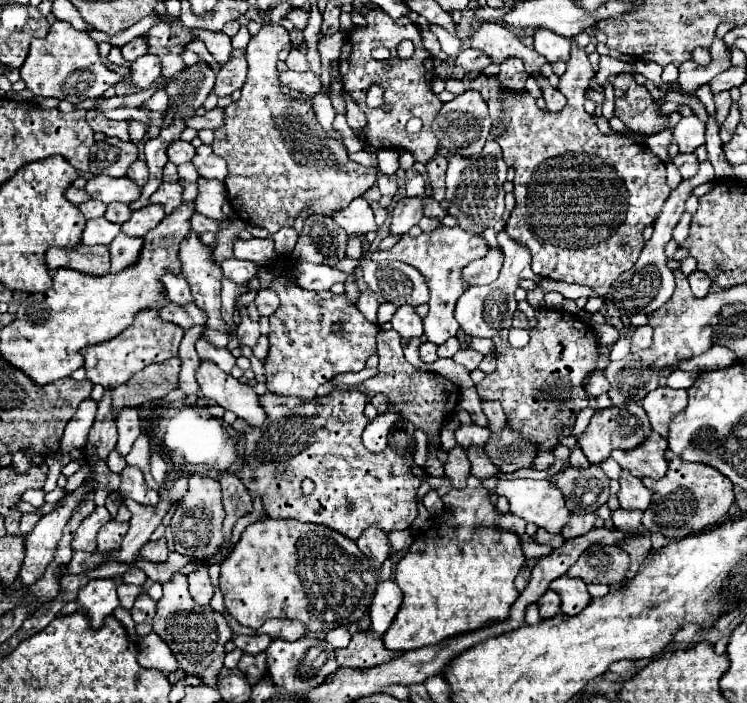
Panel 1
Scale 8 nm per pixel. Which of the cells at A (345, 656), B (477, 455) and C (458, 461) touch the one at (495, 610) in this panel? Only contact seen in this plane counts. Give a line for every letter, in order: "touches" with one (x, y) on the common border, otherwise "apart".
A: touches (387, 647)
B: touches (476, 477)
C: touches (465, 484)

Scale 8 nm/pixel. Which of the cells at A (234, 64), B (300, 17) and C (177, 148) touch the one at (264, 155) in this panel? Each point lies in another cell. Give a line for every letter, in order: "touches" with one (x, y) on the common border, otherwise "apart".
A: touches (247, 72)
B: touches (284, 27)
C: apart

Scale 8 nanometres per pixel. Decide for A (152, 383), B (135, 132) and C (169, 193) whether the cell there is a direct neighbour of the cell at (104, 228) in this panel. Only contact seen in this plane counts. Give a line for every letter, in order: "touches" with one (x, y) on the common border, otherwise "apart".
A: apart
B: apart
C: apart

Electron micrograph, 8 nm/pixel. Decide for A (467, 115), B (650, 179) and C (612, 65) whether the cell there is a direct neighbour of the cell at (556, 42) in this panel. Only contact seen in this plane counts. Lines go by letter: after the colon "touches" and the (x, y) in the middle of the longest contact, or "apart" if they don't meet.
A: apart
B: touches (569, 50)
C: apart

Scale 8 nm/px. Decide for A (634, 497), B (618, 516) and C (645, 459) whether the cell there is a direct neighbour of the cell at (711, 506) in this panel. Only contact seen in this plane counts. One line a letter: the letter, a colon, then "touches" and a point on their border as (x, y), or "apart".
A: touches (650, 491)
B: touches (640, 521)
C: touches (666, 469)

